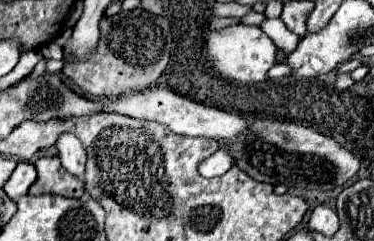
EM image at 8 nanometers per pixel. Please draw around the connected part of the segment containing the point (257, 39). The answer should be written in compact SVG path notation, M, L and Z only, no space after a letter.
M242 22L224 26L220 30L210 30L206 38L206 52L208 52L208 60L212 68L220 76L238 84L264 82L268 78L268 70L276 64L276 48L272 40L260 28L248 26Z

